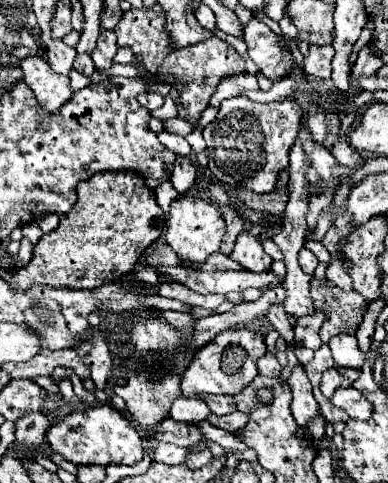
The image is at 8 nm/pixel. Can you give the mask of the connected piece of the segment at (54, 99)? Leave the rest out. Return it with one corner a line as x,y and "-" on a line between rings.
28,56
20,62
24,82
32,88
34,96
46,112
58,112
66,100
70,100
70,78
48,68
48,62
40,56

